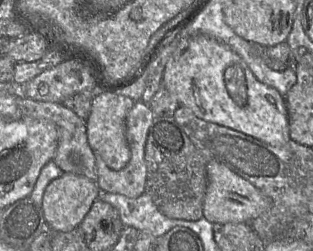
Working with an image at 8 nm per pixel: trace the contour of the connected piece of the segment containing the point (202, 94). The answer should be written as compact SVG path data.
M205 35L181 38L177 50L166 63L162 82L179 105L190 109L198 118L242 132L273 146L282 146L291 139L284 97L275 88L260 82L236 52L214 38Z

